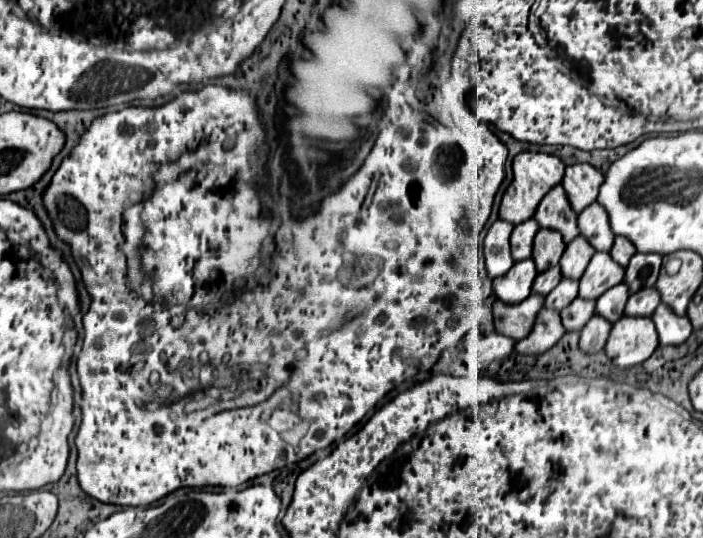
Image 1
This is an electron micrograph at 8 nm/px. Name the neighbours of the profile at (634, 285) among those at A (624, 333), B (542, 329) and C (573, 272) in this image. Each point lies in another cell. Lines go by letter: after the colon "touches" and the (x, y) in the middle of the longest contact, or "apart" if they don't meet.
A: apart
B: apart
C: apart

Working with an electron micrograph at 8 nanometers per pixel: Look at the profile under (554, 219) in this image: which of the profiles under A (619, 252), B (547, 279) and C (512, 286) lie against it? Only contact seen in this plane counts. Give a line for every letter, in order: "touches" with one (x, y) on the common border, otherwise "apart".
A: apart
B: apart
C: apart

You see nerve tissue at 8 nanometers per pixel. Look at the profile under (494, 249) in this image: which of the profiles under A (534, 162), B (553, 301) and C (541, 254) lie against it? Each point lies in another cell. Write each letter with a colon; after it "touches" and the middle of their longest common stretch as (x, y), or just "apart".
A: touches (507, 221)
B: apart
C: apart

